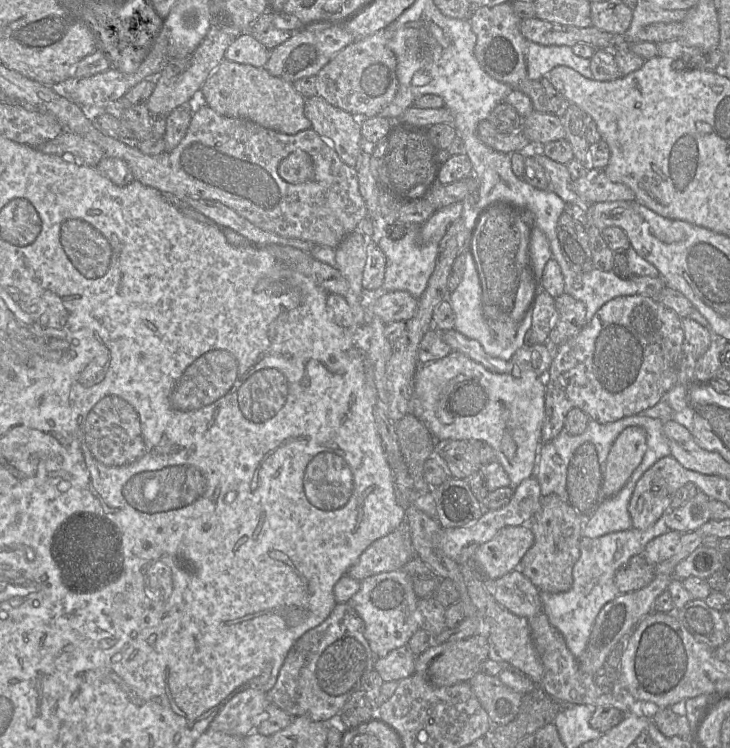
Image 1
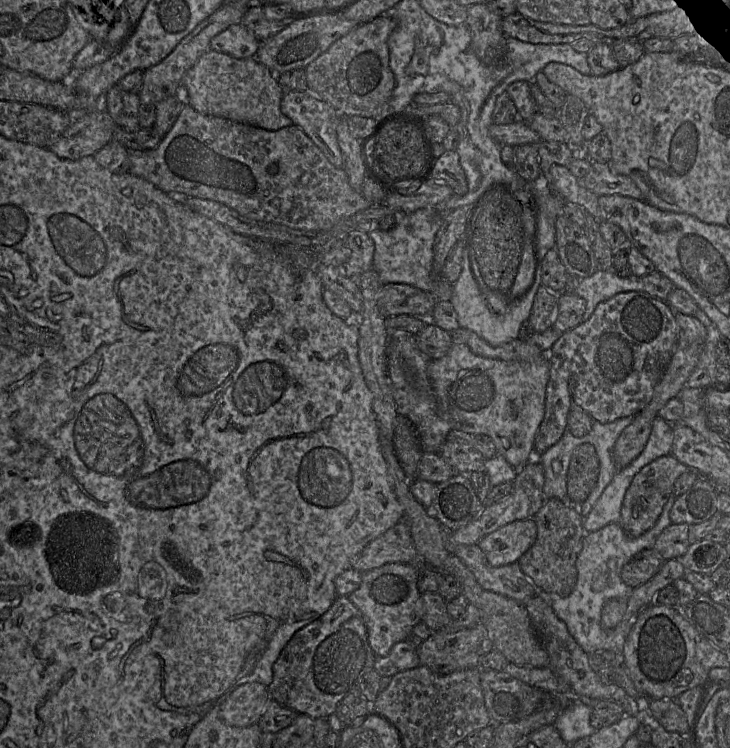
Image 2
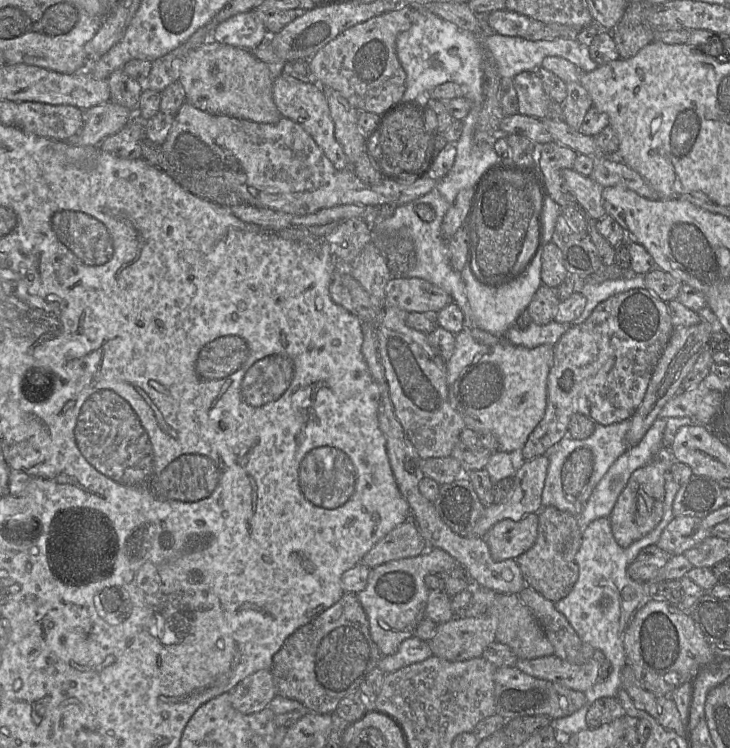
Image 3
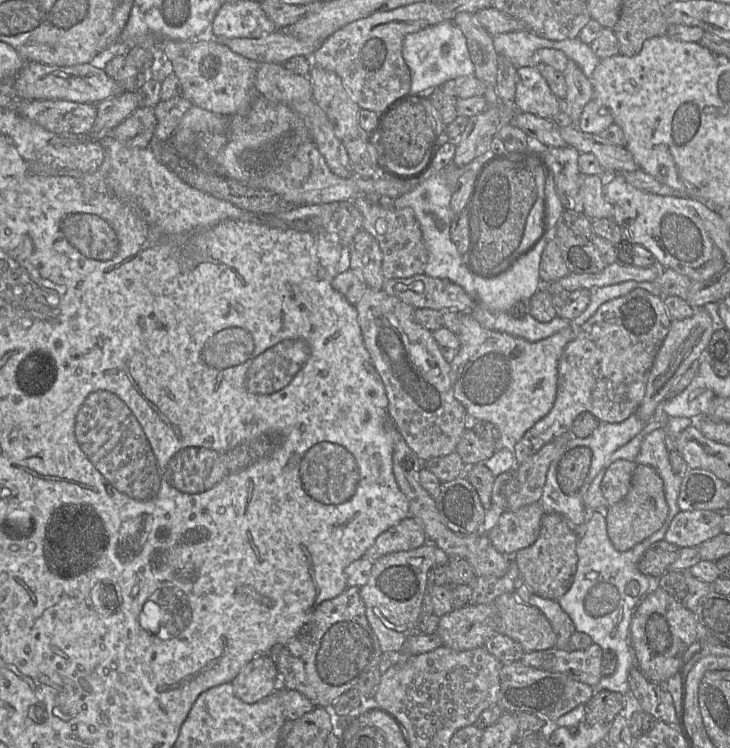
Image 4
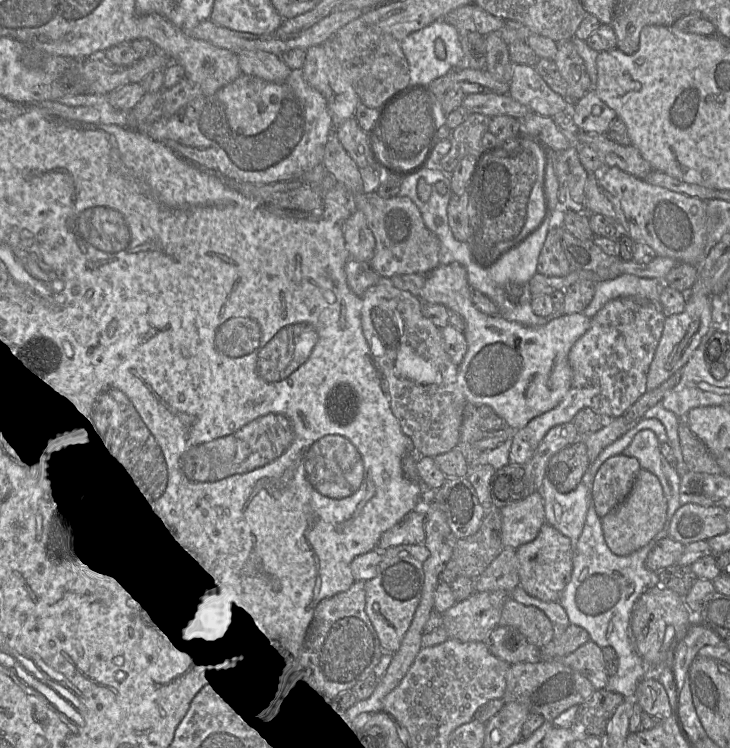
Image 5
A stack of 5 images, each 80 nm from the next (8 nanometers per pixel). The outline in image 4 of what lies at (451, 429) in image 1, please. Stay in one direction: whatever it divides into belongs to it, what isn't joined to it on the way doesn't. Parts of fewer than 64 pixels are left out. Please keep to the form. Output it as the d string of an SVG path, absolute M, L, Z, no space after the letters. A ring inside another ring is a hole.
M470 312L461 313L461 328L460 332L457 334L460 340L460 348L457 355L452 359L450 363L451 372L450 377L454 387L455 398L464 406L467 414L470 418L470 423L472 421L487 421L494 424L501 433L503 437L503 445L500 447L510 447L514 453L514 445L521 440L524 434L533 427L541 418L546 416L553 407L557 394L557 380L558 380L558 364L561 355L566 347L566 345L576 336L576 329L579 327L574 327L573 325L564 328L563 330L557 332L556 334L540 340L538 342L529 342L523 338L511 336L506 333L489 330L484 328L471 314Z

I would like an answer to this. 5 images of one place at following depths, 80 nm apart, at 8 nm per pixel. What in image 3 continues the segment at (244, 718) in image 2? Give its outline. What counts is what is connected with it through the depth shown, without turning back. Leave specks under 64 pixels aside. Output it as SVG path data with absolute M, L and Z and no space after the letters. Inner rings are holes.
M259 670L241 680L229 691L232 706L243 714L266 708L276 695L271 670Z

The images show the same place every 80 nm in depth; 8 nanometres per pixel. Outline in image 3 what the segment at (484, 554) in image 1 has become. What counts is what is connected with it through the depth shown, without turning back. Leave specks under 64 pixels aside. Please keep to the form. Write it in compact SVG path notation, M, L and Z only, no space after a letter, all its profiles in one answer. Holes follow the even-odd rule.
M530 513L520 520L504 519L486 534L485 540L495 561L517 559L528 551L538 537L538 513Z

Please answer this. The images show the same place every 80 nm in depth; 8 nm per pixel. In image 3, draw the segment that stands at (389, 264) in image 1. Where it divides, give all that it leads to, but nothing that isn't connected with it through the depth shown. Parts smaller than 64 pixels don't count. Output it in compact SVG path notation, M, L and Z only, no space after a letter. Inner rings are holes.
M435 187L413 202L396 206L391 217L377 221L374 227L372 227L373 242L378 246L378 233L392 233L406 227L414 242L416 263L405 275L396 275L394 277L421 278L446 291L463 311L467 327L470 321L470 306L466 295L465 283L461 273L455 271L450 264L448 242L443 239L441 234L441 225L449 210L449 206L450 204L443 198L437 187ZM417 205L432 208L434 219L430 222L422 220L417 213Z

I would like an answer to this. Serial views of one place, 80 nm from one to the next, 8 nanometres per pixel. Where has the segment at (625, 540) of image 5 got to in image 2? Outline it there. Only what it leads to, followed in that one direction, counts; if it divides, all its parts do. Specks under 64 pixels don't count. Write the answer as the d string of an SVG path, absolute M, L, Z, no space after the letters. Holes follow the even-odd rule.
M673 455L657 458L638 472L627 489L621 508L619 525L629 538L636 538L650 530L658 521L665 504L673 492L677 478L683 473L695 473L705 477L696 469L680 463Z

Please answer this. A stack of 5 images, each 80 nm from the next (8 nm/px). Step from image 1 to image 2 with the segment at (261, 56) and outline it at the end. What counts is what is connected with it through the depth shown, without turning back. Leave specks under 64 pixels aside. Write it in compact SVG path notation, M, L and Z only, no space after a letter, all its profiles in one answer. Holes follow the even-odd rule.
M242 23L233 24L217 34L210 49L237 59L256 57L261 41Z

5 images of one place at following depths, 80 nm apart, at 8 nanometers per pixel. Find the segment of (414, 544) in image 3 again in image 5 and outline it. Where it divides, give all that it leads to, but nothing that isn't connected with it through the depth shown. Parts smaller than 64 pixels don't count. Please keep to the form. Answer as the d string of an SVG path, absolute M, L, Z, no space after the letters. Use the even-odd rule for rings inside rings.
M415 509L381 536L376 549L383 552L394 546L422 544L425 537L424 510Z

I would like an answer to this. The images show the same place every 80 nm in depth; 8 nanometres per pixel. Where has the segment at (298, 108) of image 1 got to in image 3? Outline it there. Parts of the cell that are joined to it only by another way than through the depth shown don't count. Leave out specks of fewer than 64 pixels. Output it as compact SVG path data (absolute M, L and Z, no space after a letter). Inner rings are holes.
M209 40L189 52L178 81L184 88L186 101L200 110L274 124L282 118L272 93L277 68L260 61L250 50Z

